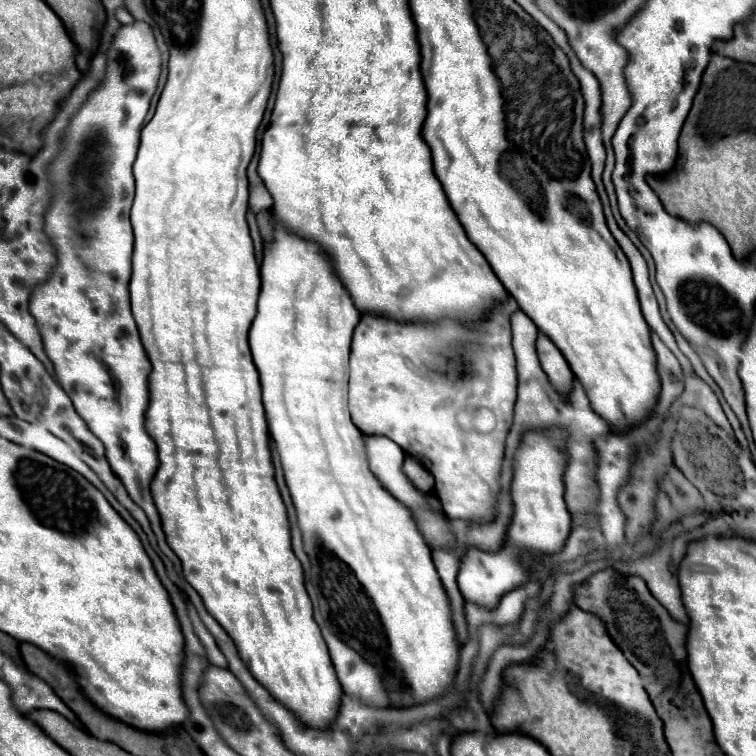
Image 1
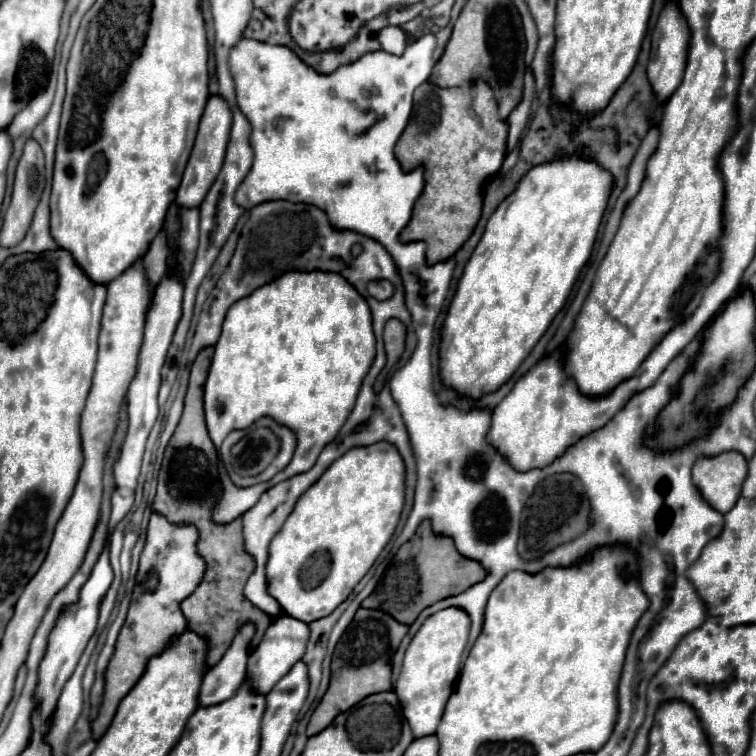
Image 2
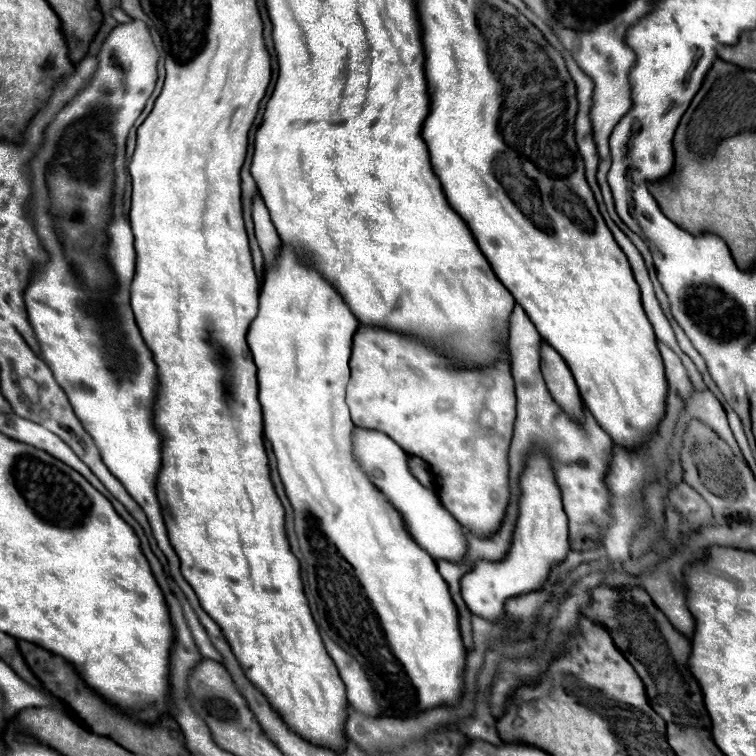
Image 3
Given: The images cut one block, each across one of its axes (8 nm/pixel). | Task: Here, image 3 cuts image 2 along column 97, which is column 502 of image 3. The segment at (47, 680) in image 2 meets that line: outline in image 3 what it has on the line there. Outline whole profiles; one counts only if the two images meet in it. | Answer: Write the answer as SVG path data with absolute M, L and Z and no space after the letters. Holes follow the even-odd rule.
M540 452L528 458L528 468L520 478L520 488L520 516L516 524L512 552L508 552L508 560L502 560L502 564L480 562L460 580L462 596L470 612L492 624L510 622L504 610L506 602L510 598L540 590L550 570L564 562L570 552L568 520L560 504L560 488L556 488L556 480L552 480L552 468L548 468L548 460L544 460Z

